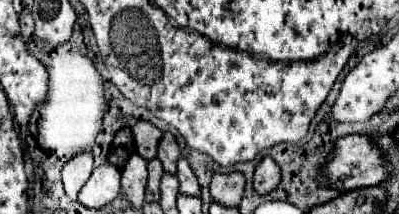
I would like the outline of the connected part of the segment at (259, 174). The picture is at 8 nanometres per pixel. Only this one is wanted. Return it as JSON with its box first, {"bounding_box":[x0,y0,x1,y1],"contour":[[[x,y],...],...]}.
{"bounding_box":[253,157,281,195],"contour":[[[263,157],[253,175],[253,189],[259,195],[265,195],[273,191],[279,185],[279,181],[281,181],[281,173],[279,173],[277,163],[271,157]]]}

